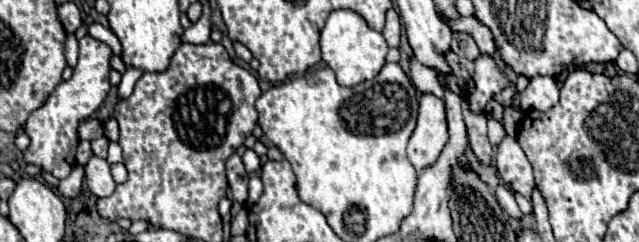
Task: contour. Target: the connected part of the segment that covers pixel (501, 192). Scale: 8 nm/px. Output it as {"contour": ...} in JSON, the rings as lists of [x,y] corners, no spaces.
{"contour":[[[500,183],[494,194],[495,197],[497,197],[497,201],[499,201],[499,205],[507,211],[507,215],[509,215],[509,217],[513,217],[513,219],[517,219],[517,221],[521,221],[521,219],[523,219],[523,213],[519,211],[519,207],[517,207],[517,203],[515,203],[513,193],[511,193],[505,184]]]}

